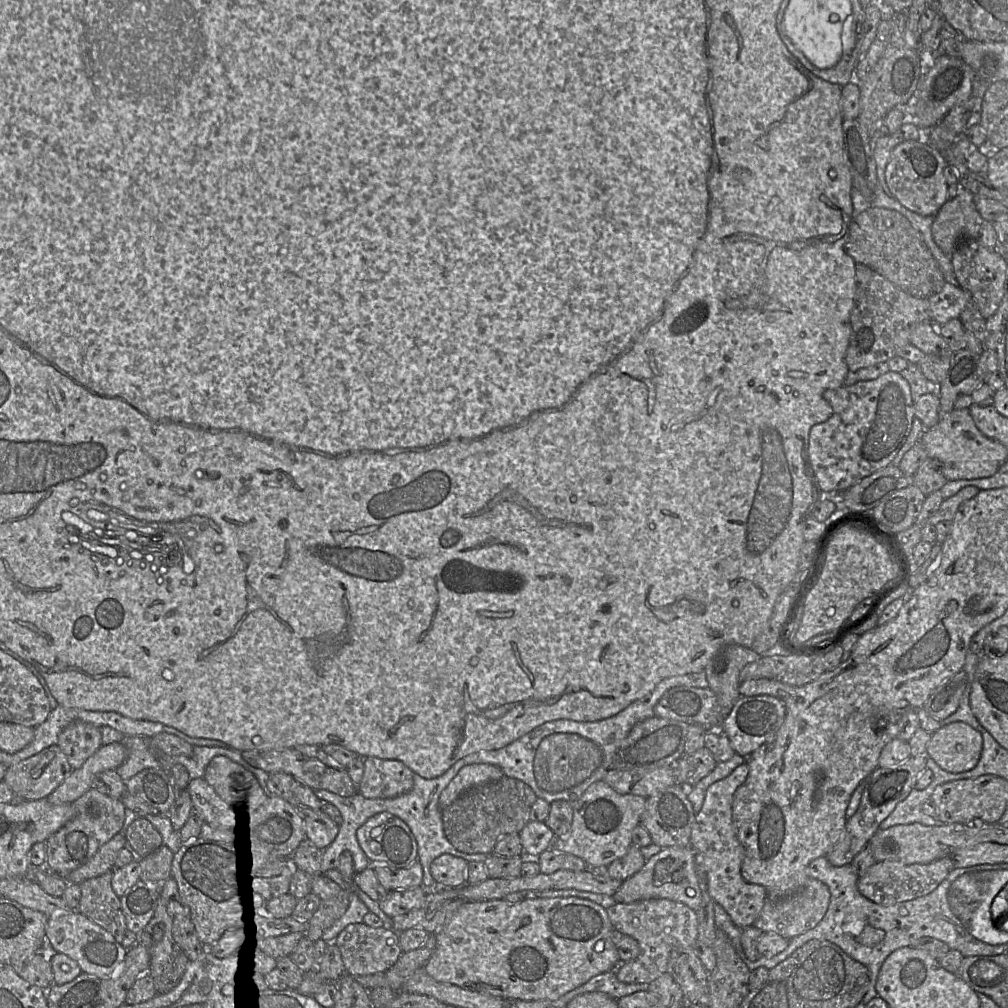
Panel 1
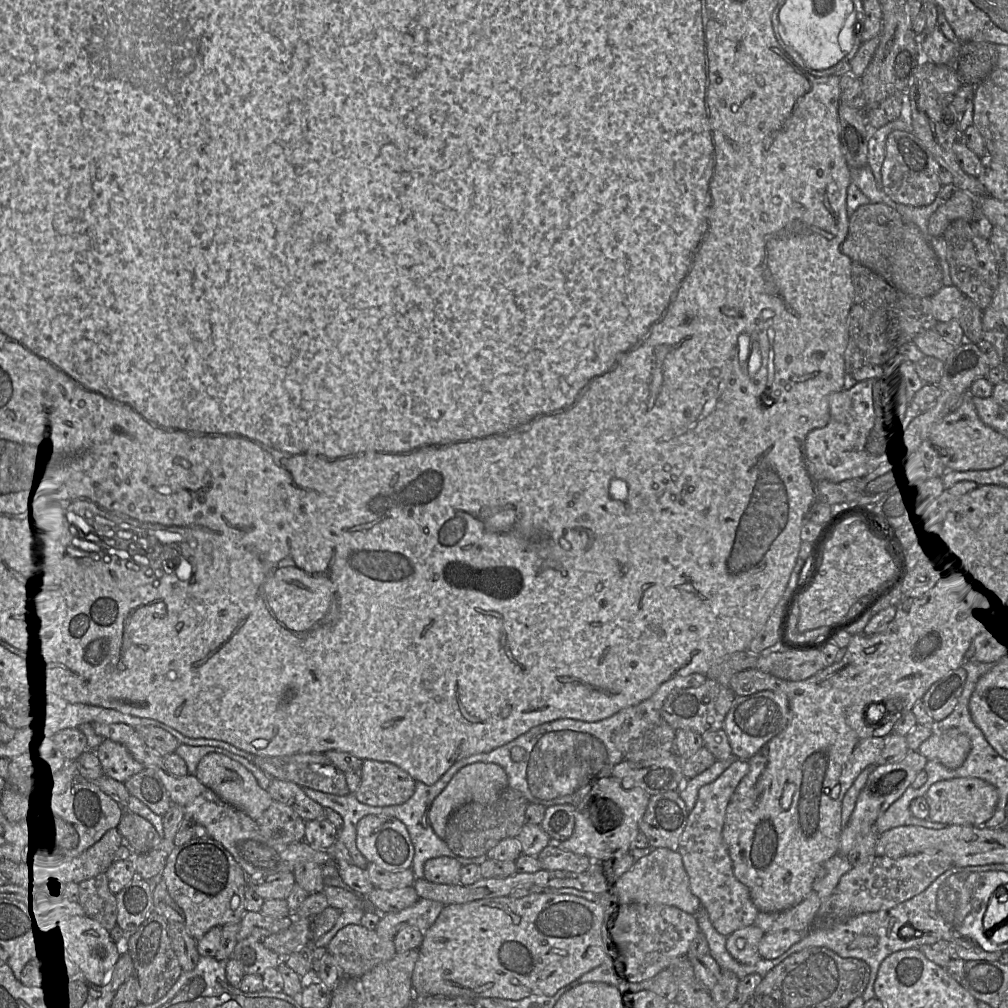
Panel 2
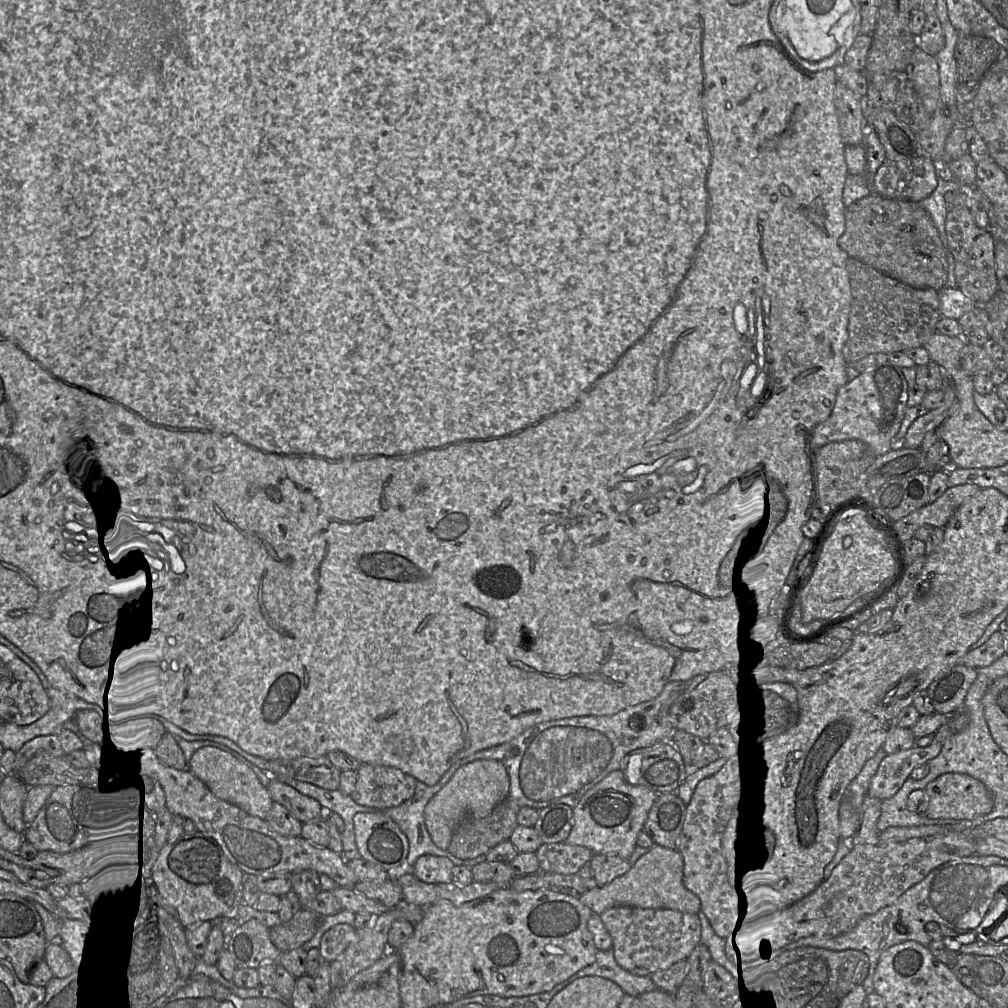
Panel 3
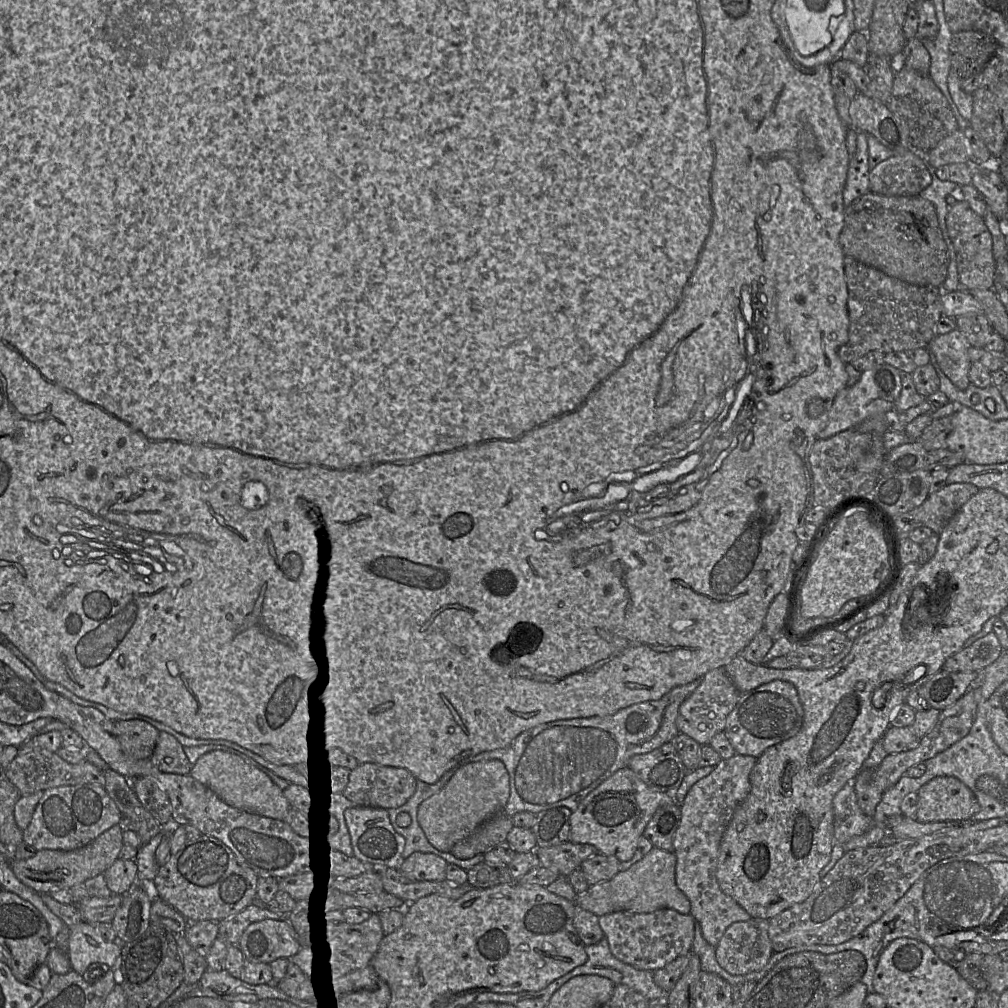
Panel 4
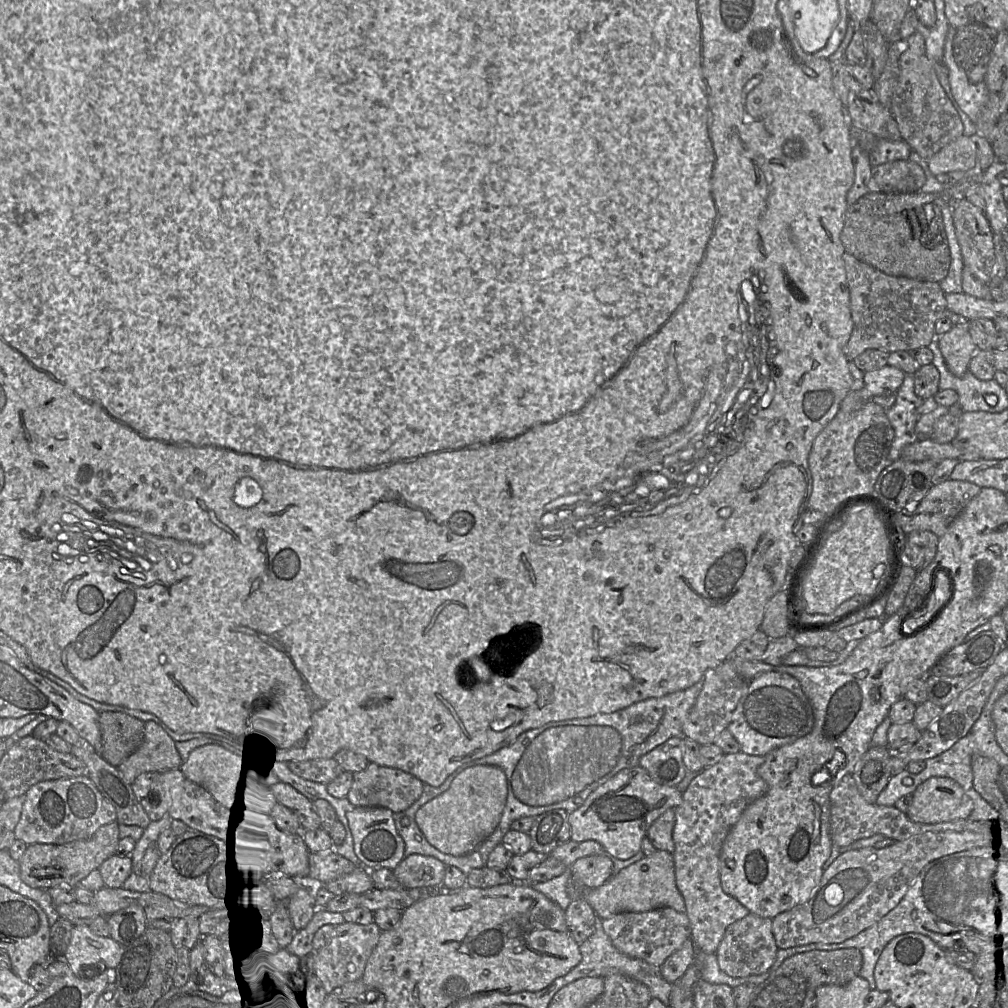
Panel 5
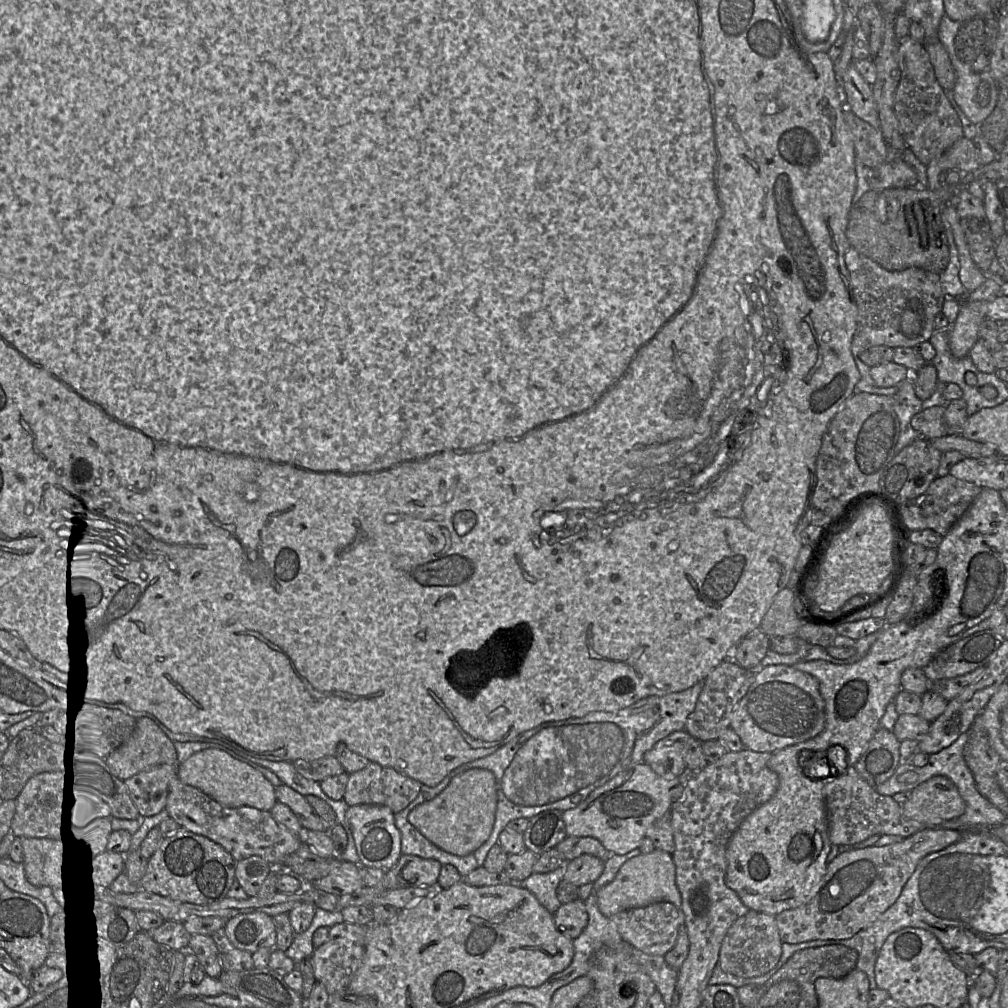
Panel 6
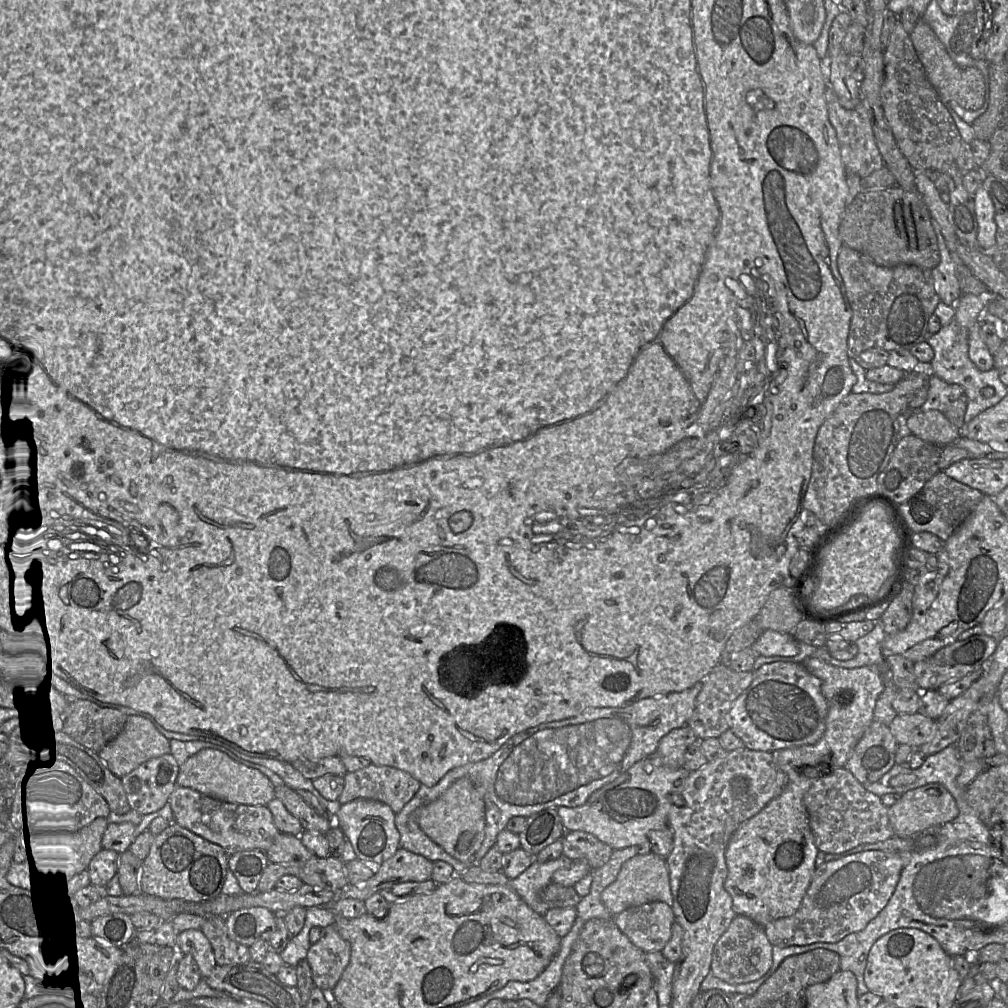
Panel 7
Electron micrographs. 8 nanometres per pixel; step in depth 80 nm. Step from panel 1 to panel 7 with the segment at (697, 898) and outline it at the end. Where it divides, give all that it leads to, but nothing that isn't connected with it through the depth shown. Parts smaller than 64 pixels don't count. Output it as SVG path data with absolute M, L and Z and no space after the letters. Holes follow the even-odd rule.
M652 852L629 859L622 865L616 880L603 890L601 899L613 916L630 907L655 901L672 906L673 896L666 859Z

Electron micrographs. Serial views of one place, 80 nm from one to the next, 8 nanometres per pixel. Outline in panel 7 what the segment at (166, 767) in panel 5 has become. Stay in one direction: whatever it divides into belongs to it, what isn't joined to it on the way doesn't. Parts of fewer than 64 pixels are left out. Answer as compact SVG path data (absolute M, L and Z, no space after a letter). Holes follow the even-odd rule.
M129 715L122 732L98 755L113 774L122 778L146 761L169 753L169 740L150 720Z

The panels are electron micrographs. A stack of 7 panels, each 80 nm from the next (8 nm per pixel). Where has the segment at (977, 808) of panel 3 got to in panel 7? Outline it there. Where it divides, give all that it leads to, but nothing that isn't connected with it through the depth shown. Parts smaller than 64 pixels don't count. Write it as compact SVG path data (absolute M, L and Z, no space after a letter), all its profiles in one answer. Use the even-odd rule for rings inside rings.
M929 783L909 790L900 795L888 808L888 817L894 836L899 838L914 838L924 832L953 820L959 815L959 809L953 795L940 783Z

